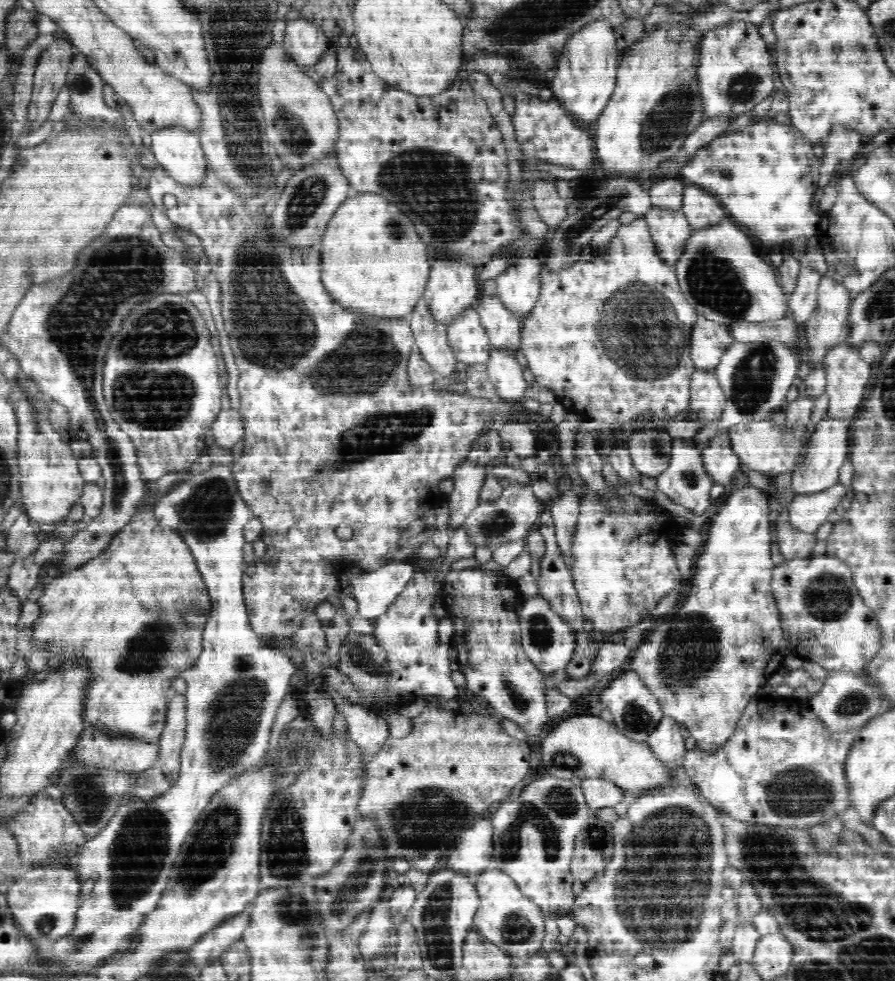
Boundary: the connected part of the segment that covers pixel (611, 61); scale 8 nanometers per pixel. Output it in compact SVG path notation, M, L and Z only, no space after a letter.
M598 21L582 27L580 31L570 35L562 49L548 95L556 100L564 100L570 112L574 112L574 116L578 116L580 120L595 122L615 89L619 57L616 36L609 24Z

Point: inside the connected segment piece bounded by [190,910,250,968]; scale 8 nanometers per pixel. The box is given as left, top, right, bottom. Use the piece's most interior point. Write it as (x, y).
(212, 945)

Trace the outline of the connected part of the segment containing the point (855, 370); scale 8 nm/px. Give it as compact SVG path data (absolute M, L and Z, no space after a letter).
M844 344L830 348L824 356L823 363L826 369L826 381L828 381L826 386L826 394L829 396L827 414L834 419L854 418L868 391L866 388L870 387L870 378L874 378L872 365L860 357L856 348Z

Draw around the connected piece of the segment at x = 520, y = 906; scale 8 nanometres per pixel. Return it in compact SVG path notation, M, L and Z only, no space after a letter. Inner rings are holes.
M498 869L481 872L476 876L474 886L480 896L480 908L473 924L475 931L480 932L484 939L490 940L510 956L530 958L542 946L544 940L544 922L542 916L538 916L538 908L534 908L530 900L522 898L522 891L518 892L518 888L514 888L514 880L510 880L510 876ZM522 914L530 920L528 926L522 926Z

